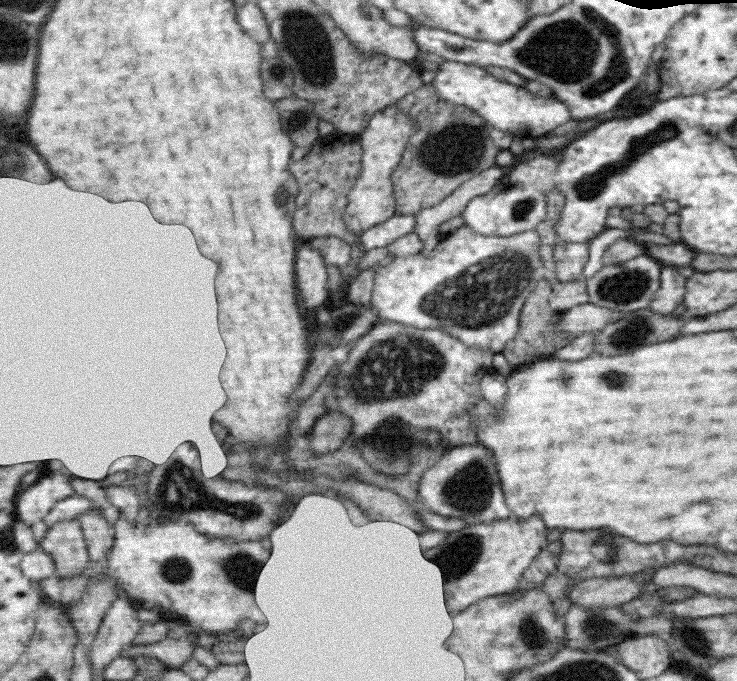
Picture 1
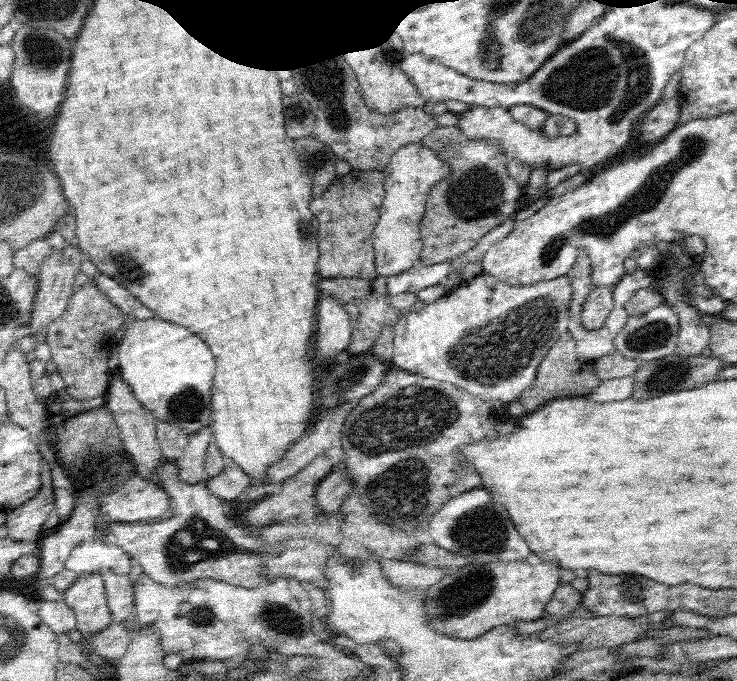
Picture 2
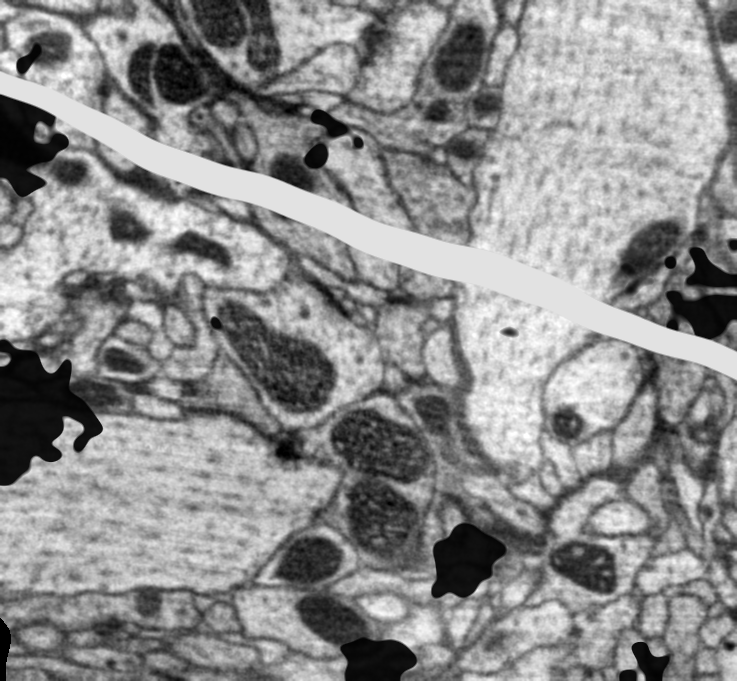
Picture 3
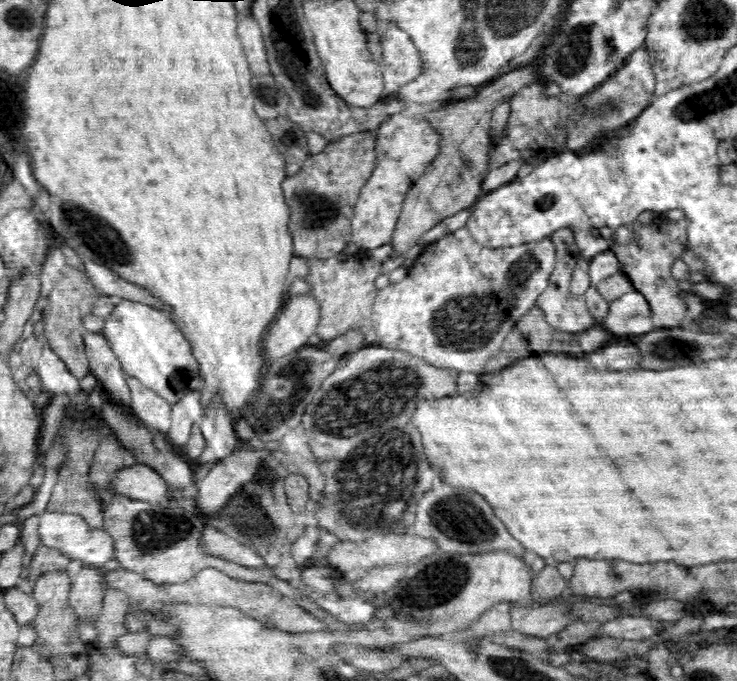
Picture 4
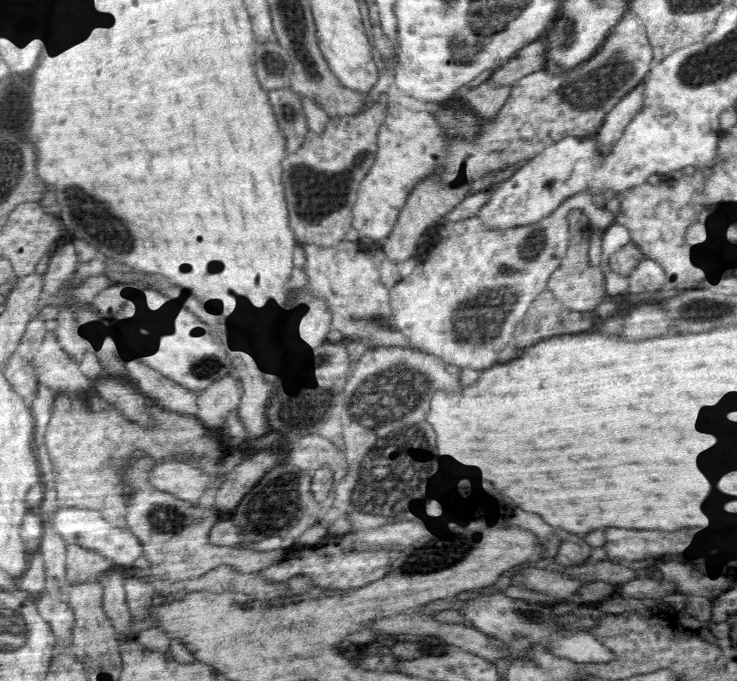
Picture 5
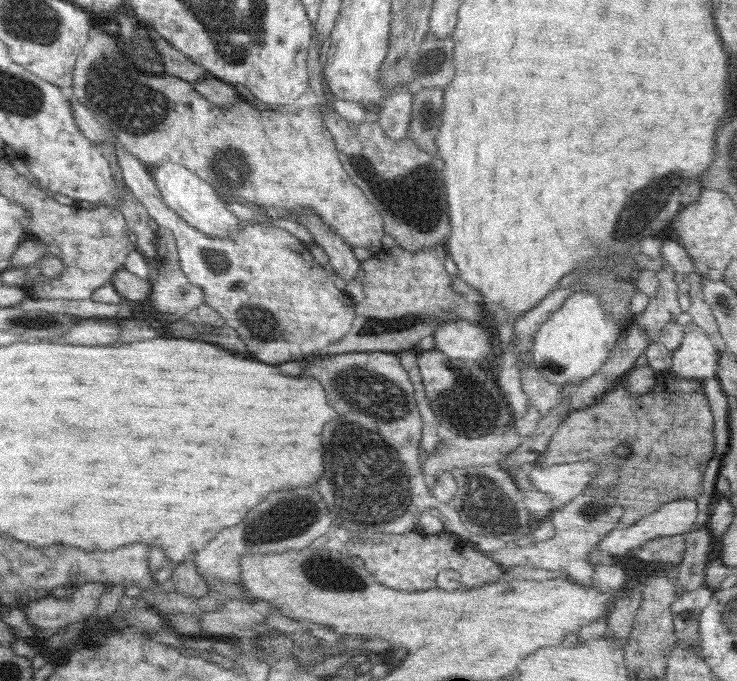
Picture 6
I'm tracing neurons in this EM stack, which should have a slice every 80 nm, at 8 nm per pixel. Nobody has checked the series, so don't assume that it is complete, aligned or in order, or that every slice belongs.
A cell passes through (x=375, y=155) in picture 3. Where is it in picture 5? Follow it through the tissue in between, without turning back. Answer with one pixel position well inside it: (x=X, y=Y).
(x=542, y=110)

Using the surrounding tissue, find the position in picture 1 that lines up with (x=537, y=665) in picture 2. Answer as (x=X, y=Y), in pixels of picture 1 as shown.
(x=515, y=638)

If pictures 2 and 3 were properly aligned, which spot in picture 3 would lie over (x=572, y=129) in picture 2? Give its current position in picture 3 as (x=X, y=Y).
(x=197, y=123)

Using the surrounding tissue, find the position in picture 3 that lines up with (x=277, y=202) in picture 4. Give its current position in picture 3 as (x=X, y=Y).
(x=485, y=211)

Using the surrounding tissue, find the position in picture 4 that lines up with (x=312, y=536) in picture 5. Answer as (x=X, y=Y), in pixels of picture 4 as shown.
(x=299, y=555)

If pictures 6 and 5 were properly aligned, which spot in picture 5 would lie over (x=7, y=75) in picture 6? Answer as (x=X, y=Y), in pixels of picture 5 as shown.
(x=718, y=44)

